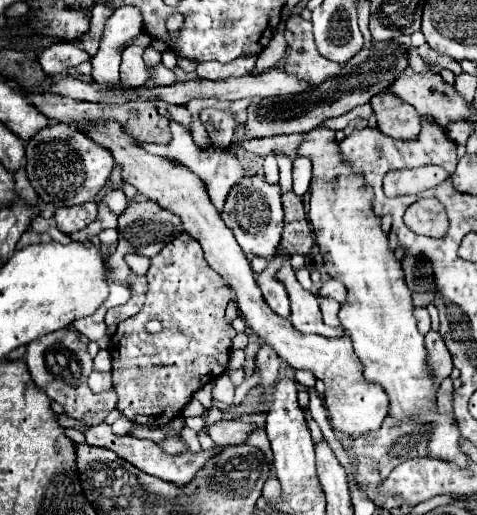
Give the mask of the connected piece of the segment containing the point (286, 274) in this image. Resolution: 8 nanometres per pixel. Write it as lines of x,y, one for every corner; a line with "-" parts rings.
285,260
283,268
279,270
279,280
283,280
283,284
289,292
289,298
291,298
291,316
289,316
289,320
299,332
319,334
319,336
325,336
325,338
343,338
345,336
341,326
331,328
323,322
321,312
319,312
317,296
299,286
289,260

